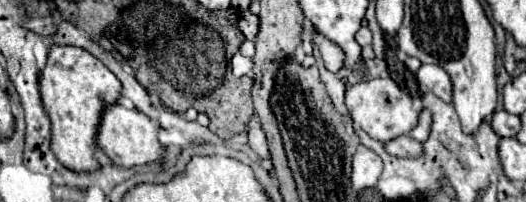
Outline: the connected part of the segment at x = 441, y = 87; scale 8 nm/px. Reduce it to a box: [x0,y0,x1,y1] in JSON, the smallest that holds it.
[417,65,451,101]

